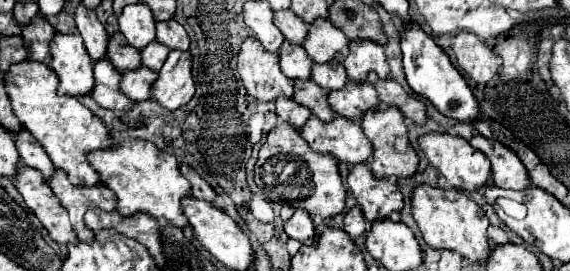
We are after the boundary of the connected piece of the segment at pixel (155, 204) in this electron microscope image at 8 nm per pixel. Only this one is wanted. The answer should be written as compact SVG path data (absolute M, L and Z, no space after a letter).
M122 141L110 149L90 153L90 163L100 173L102 183L116 193L118 213L122 217L132 217L142 211L152 217L162 217L178 229L188 225L188 219L182 215L180 201L192 195L192 185L180 173L174 155L160 151L148 141Z

